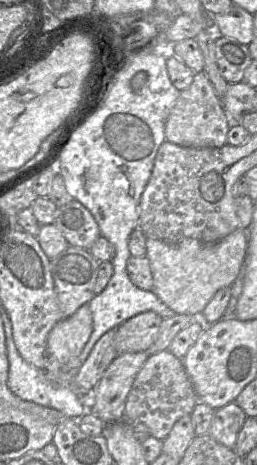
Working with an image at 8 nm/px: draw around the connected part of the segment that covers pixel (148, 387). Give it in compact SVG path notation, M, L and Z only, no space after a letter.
M168 350L150 355L127 396L124 419L128 422L144 423L148 426L151 436L160 440L168 436L177 420L191 414L199 402L182 360Z

